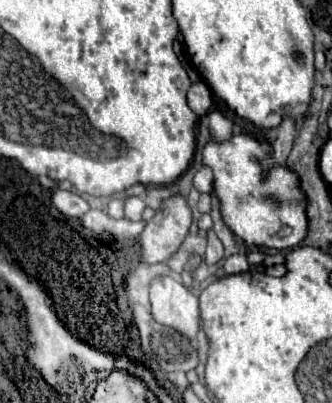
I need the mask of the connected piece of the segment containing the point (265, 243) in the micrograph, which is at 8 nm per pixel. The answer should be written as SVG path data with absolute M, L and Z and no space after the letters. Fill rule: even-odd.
M234 131L226 141L214 141L212 137L202 149L202 165L214 173L214 193L220 199L222 221L230 227L245 245L290 249L308 235L308 199L300 187L298 173L280 165L264 171L260 159L268 155L268 149L248 133ZM280 225L288 225L292 233L288 237L276 237Z

